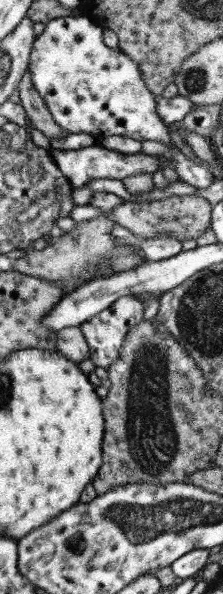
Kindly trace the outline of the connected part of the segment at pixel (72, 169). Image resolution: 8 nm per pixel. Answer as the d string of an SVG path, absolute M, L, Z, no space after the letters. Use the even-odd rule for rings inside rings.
M99 144L81 147L71 150L49 149L48 155L53 164L61 171L61 174L70 182L73 187L83 187L89 180L96 178L111 178L111 180L125 180L134 174L153 174L159 171L162 162L169 161L161 154L145 155L141 150L135 154L125 154L111 151L101 147Z

